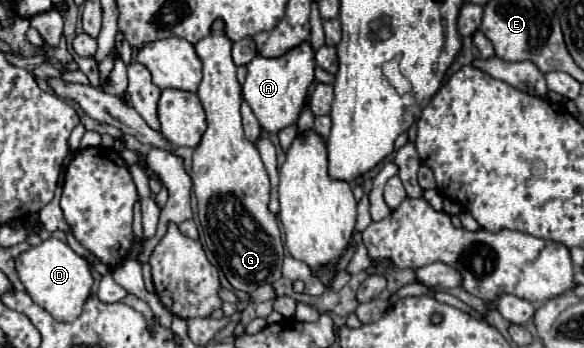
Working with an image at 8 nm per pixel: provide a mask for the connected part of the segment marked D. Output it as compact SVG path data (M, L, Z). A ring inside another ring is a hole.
M51 237L43 241L37 247L29 247L23 251L17 261L17 273L25 287L25 291L31 295L31 299L43 307L55 321L71 323L81 315L81 307L85 299L91 295L93 277L87 261L79 257L67 243Z

